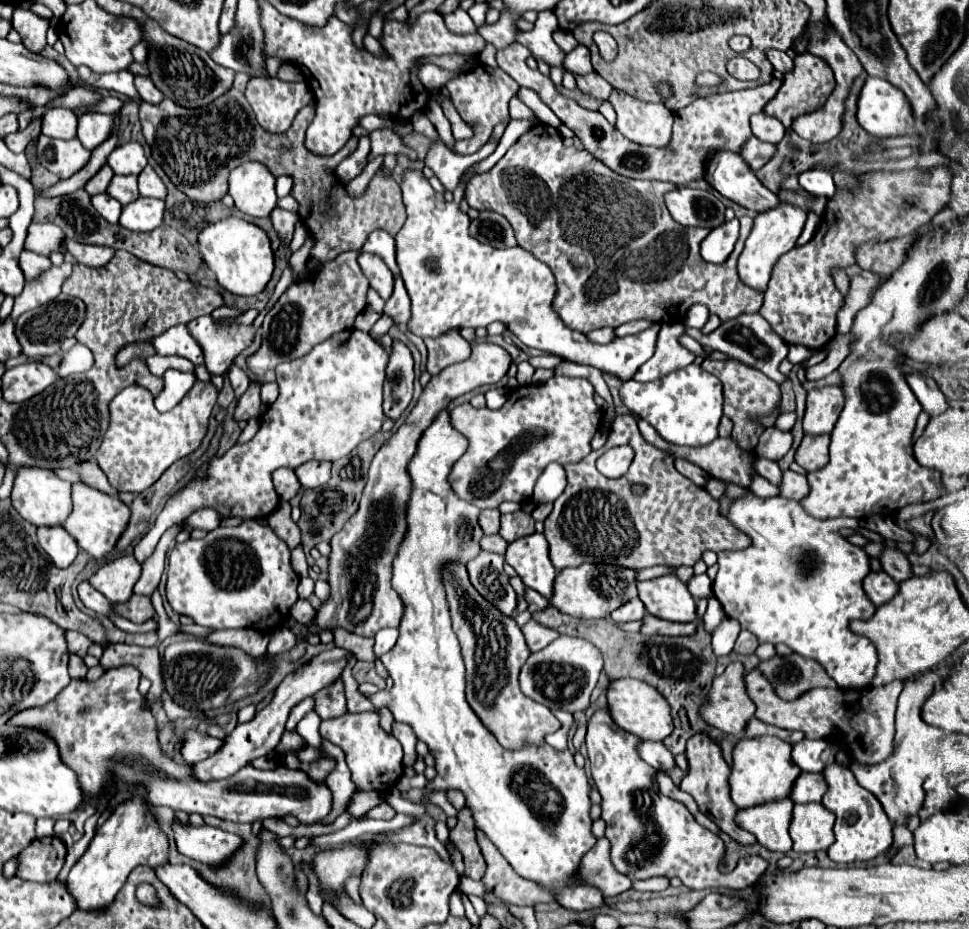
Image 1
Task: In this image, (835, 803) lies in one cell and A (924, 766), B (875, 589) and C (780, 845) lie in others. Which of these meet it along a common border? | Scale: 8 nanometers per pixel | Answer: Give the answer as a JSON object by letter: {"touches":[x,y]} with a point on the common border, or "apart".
{"A":{"touches":[872,795]},"B":"apart","C":"apart"}

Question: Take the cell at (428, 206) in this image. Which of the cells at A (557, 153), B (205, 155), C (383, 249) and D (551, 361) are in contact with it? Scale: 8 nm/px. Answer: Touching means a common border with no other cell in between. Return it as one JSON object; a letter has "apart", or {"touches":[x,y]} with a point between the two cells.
{"A":{"touches":[556,288]},"B":{"touches":[405,210]},"C":{"touches":[395,258]},"D":{"touches":[553,354]}}

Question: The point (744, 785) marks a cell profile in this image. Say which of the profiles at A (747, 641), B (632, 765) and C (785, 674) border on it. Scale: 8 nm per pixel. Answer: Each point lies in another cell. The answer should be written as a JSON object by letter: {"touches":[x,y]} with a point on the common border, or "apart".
{"A":"apart","B":"apart","C":"apart"}

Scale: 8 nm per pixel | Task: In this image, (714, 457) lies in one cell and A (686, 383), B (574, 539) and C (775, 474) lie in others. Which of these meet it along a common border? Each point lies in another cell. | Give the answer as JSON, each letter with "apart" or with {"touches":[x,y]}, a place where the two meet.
{"A":{"touches":[670,440]},"B":{"touches":[651,443]},"C":{"touches":[752,463]}}

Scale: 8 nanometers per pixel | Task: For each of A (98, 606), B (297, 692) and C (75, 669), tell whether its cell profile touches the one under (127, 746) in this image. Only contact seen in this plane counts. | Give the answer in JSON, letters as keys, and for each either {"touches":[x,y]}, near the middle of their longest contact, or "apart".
{"A":"apart","B":{"touches":[212,780]},"C":{"touches":[78,678]}}

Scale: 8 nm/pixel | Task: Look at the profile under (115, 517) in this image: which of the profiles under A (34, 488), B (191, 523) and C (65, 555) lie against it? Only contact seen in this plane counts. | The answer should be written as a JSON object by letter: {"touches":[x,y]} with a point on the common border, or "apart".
{"A":{"touches":[72,505]},"B":"apart","C":{"touches":[71,536]}}

